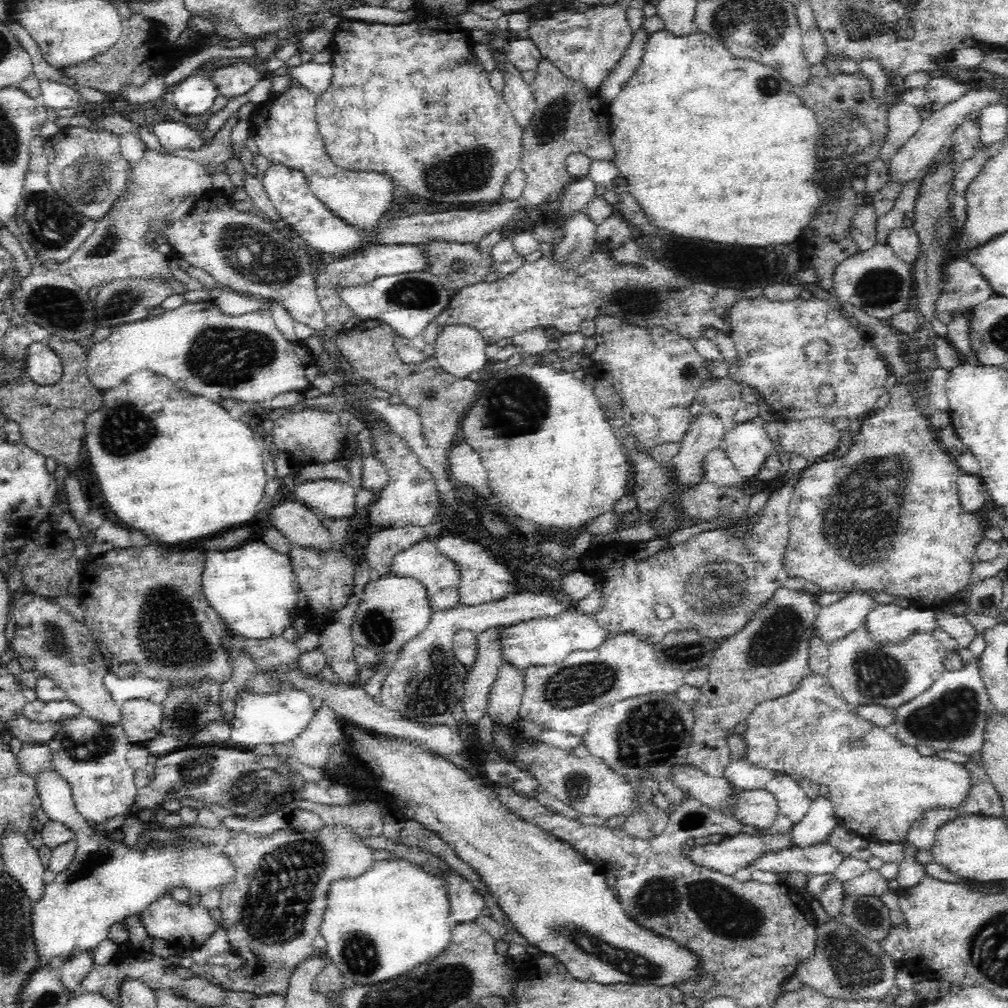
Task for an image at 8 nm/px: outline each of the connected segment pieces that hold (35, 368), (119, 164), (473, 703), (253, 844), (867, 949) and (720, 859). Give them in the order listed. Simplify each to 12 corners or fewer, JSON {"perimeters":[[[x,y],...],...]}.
{"perimeters":[[[35,343],[25,364],[38,384],[54,384],[64,372],[61,355]],[[119,135],[46,139],[45,175],[76,213],[106,218],[129,168]],[[496,629],[478,634],[467,669],[464,723],[487,712],[486,697],[503,663]],[[350,828],[229,830],[221,989],[286,996],[330,886],[372,865]],[[842,920],[794,972],[829,995],[884,998],[900,966]],[[756,828],[691,848],[697,865],[733,875],[796,846],[795,831]]]}

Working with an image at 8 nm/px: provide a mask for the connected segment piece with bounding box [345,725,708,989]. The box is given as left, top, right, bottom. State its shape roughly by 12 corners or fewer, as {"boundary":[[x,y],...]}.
{"boundary":[[345,732],[517,932],[574,977],[672,986],[702,953],[416,742]]}

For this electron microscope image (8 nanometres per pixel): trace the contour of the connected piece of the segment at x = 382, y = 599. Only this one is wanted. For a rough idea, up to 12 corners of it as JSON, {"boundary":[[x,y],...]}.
{"boundary":[[384,574],[366,584],[351,635],[394,656],[428,626],[426,589]]}

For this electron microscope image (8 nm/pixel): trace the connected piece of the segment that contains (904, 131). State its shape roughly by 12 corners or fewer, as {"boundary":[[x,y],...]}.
{"boundary":[[900,100],[887,113],[878,155],[887,162],[916,134],[920,108]]}

